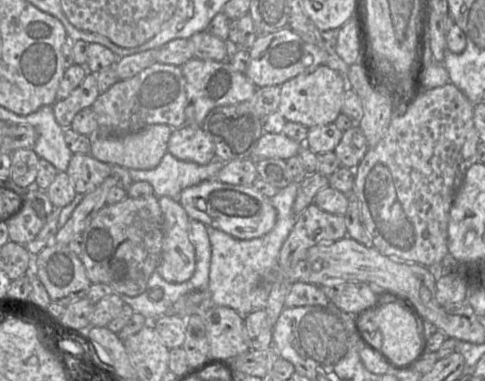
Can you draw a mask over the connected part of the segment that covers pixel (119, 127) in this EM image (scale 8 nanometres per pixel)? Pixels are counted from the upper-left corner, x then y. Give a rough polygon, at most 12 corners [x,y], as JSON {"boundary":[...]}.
{"boundary":[[153,63],[90,106],[101,137],[187,123],[181,66]]}

